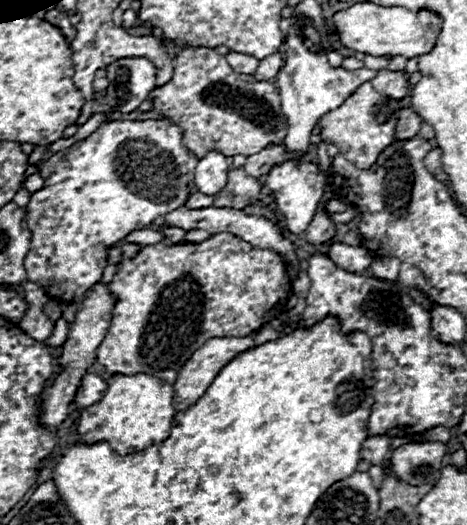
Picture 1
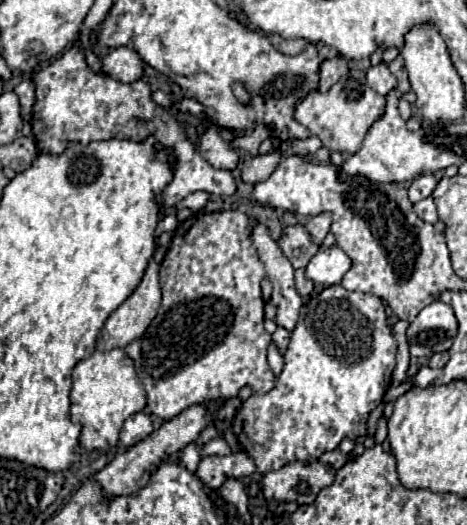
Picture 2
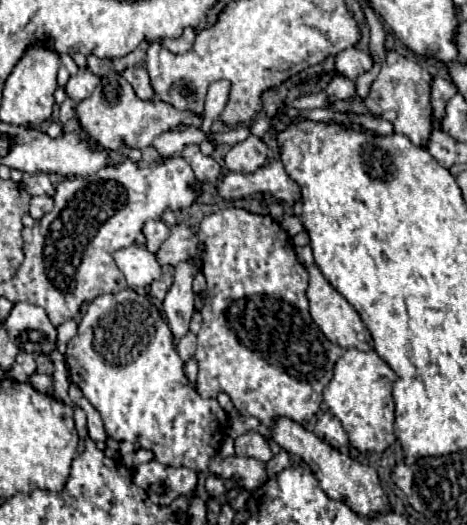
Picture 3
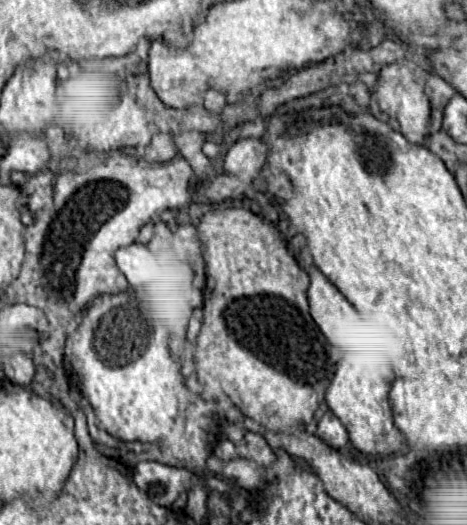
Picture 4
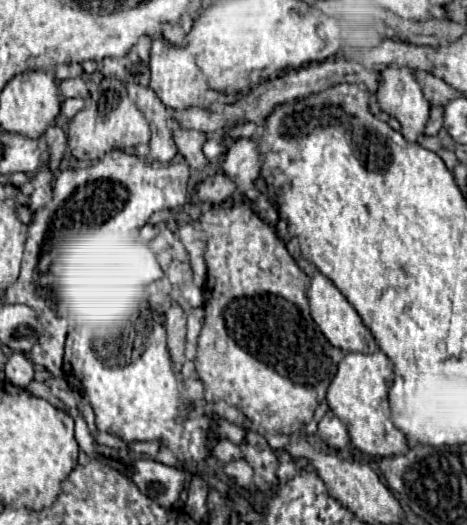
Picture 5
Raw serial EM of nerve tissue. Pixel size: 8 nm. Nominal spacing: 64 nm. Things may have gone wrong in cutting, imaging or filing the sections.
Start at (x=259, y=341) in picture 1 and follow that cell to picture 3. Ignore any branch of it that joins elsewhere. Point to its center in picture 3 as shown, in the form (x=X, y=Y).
(x=291, y=224)

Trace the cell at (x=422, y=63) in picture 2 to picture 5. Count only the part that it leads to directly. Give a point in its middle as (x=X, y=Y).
(x=29, y=105)

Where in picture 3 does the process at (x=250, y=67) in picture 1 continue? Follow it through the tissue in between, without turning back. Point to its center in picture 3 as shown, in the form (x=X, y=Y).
(x=39, y=206)

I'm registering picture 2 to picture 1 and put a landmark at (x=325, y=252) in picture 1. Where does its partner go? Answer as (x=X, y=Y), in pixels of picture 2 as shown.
(x=225, y=171)

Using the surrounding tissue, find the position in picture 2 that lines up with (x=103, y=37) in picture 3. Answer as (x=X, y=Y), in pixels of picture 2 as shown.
(x=363, y=37)

